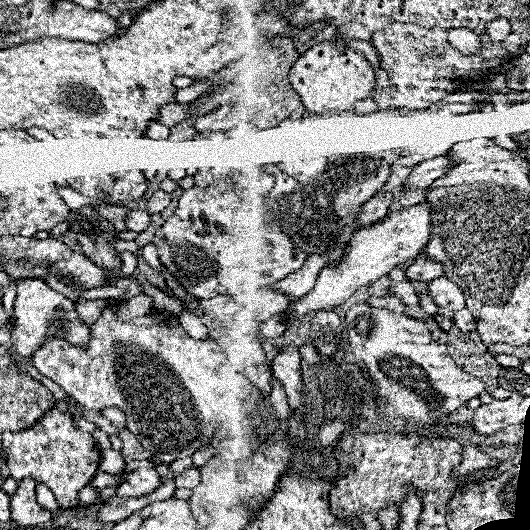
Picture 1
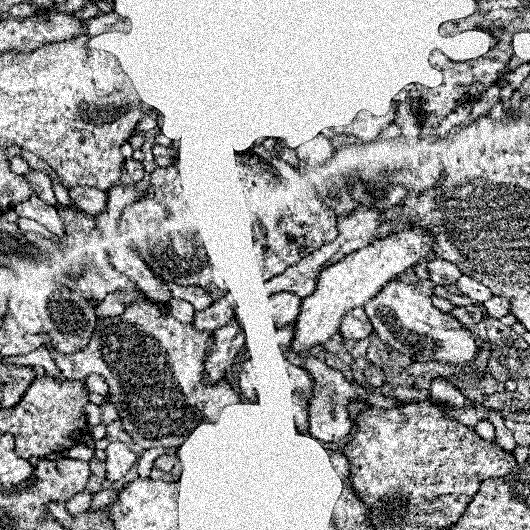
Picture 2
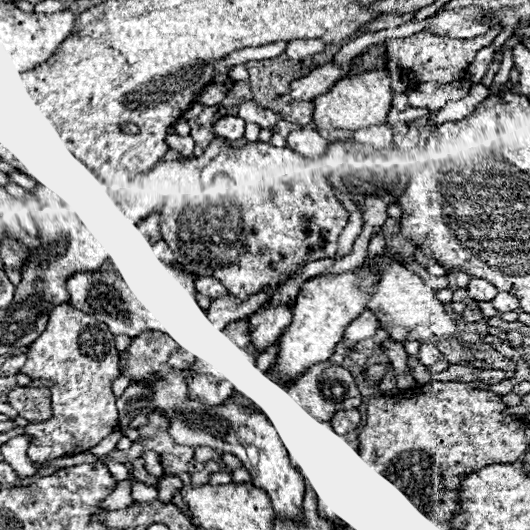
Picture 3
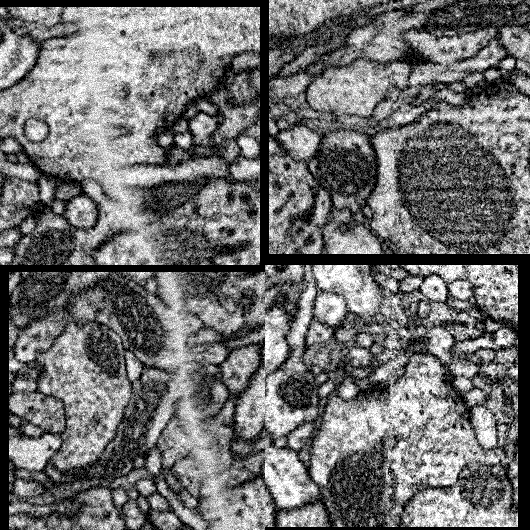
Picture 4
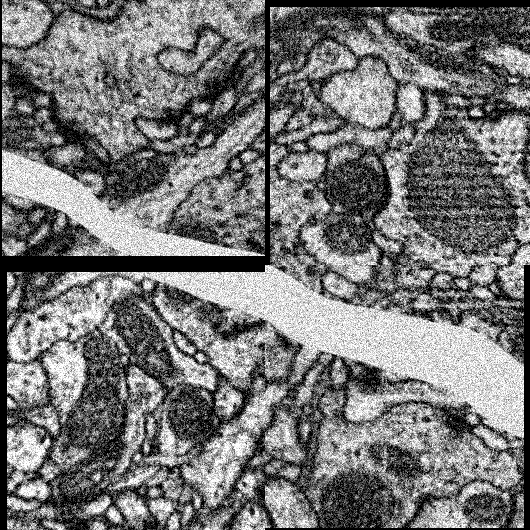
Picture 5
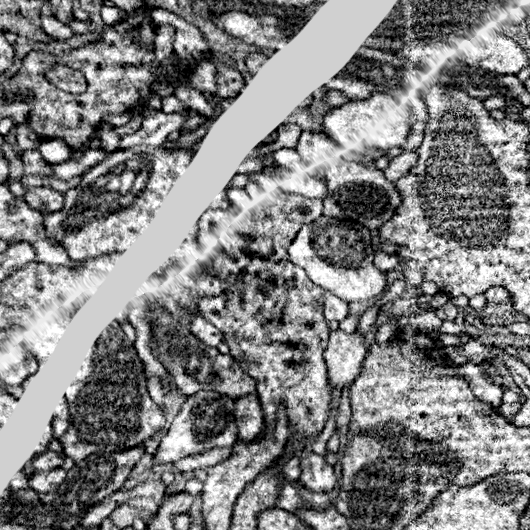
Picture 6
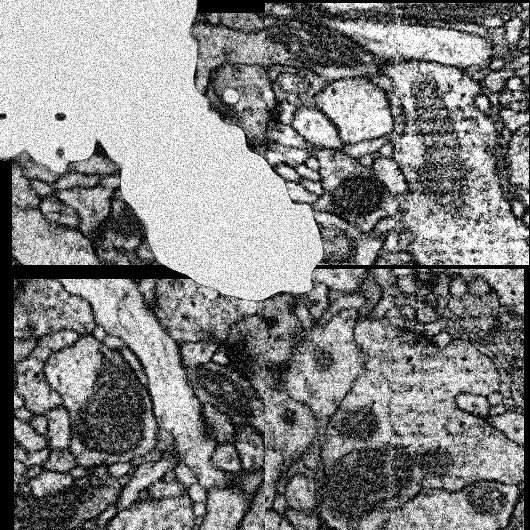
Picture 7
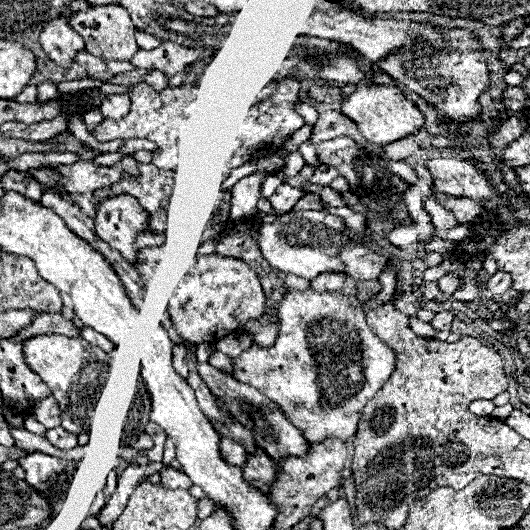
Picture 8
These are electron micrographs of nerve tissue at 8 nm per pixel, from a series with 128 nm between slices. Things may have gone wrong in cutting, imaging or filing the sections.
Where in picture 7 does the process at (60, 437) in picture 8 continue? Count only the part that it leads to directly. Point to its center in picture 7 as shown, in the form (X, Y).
(64, 461)

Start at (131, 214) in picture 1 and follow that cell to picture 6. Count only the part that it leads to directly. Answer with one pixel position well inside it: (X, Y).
(45, 201)

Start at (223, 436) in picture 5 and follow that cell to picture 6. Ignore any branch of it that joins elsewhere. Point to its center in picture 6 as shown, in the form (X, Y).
(223, 484)

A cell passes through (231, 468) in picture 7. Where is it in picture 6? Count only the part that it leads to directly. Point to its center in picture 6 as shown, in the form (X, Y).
(214, 456)

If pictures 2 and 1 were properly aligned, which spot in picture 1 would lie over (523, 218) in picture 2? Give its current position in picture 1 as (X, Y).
(510, 203)

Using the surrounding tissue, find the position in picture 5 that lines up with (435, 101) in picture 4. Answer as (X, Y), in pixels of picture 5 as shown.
(441, 118)

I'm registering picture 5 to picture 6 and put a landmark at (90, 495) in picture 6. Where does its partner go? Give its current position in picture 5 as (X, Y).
(79, 503)

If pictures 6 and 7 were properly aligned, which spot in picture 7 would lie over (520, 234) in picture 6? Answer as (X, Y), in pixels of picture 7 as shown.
(504, 233)

